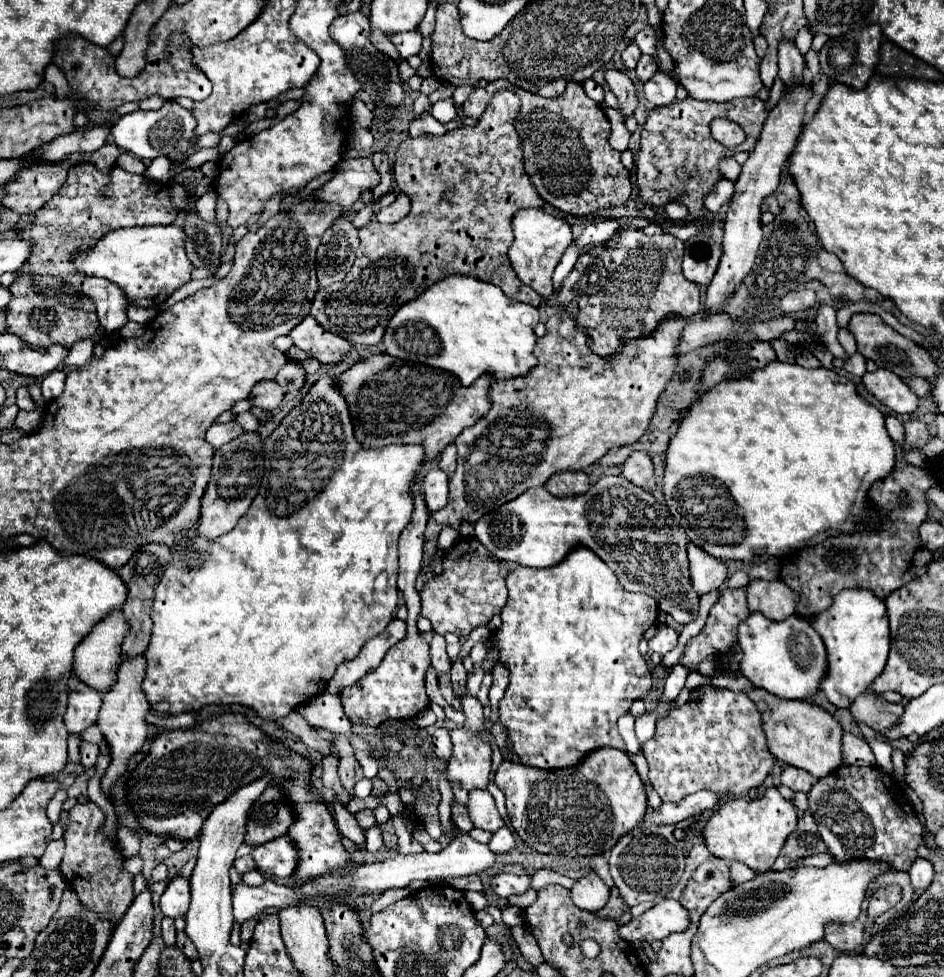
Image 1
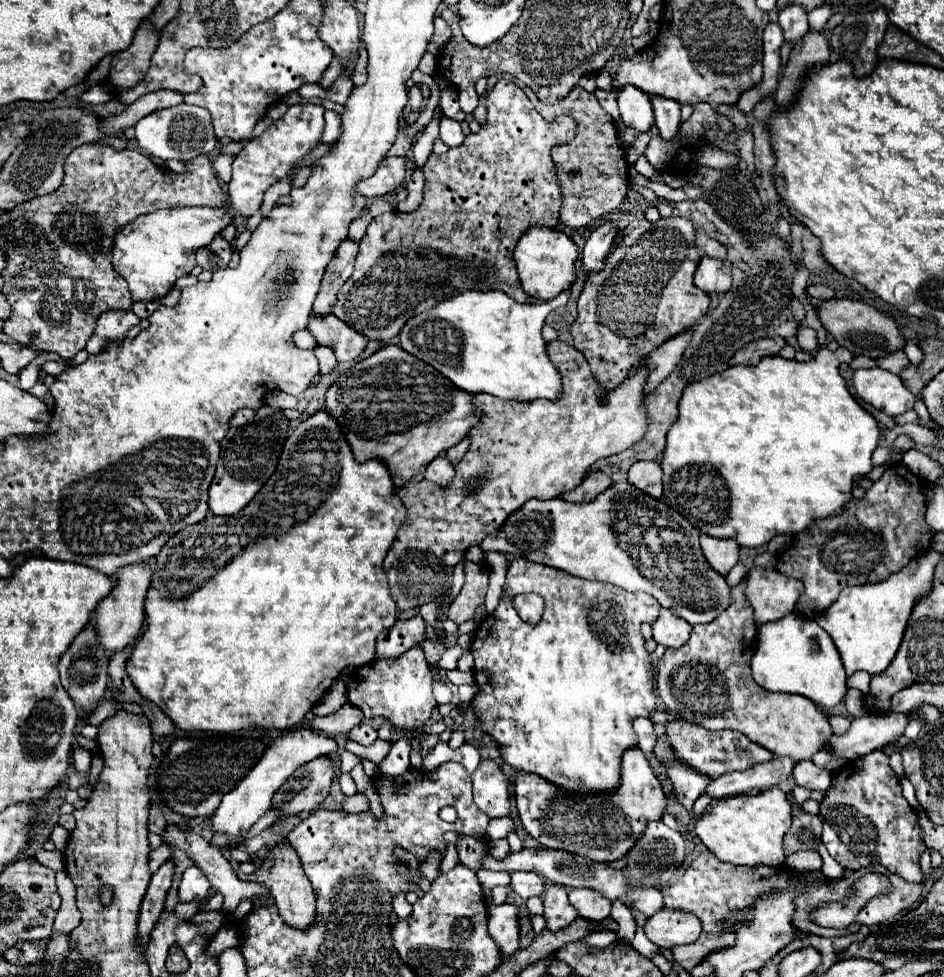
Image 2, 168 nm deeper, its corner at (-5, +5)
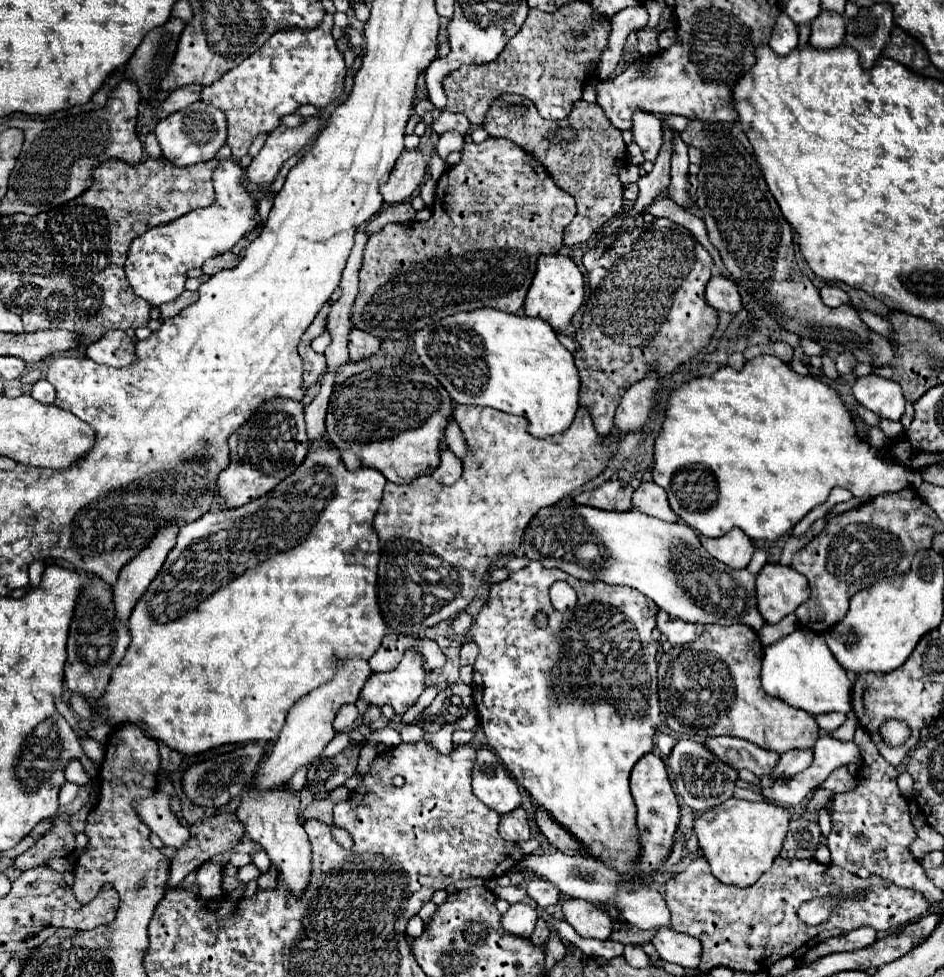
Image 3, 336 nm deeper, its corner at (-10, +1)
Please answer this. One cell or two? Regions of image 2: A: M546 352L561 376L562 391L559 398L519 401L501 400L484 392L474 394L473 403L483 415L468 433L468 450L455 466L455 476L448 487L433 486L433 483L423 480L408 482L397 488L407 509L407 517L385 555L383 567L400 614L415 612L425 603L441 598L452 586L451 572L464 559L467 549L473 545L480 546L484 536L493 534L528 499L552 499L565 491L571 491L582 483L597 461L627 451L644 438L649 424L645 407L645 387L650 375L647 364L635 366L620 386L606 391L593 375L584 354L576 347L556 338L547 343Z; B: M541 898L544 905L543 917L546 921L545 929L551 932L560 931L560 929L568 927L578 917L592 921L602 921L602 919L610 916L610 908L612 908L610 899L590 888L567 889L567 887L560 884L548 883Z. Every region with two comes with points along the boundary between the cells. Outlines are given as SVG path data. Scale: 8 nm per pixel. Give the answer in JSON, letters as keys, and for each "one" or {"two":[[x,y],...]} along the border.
{"A":"one","B":{"two":[[568,889],[567,896],[569,902],[576,909],[579,916]]}}

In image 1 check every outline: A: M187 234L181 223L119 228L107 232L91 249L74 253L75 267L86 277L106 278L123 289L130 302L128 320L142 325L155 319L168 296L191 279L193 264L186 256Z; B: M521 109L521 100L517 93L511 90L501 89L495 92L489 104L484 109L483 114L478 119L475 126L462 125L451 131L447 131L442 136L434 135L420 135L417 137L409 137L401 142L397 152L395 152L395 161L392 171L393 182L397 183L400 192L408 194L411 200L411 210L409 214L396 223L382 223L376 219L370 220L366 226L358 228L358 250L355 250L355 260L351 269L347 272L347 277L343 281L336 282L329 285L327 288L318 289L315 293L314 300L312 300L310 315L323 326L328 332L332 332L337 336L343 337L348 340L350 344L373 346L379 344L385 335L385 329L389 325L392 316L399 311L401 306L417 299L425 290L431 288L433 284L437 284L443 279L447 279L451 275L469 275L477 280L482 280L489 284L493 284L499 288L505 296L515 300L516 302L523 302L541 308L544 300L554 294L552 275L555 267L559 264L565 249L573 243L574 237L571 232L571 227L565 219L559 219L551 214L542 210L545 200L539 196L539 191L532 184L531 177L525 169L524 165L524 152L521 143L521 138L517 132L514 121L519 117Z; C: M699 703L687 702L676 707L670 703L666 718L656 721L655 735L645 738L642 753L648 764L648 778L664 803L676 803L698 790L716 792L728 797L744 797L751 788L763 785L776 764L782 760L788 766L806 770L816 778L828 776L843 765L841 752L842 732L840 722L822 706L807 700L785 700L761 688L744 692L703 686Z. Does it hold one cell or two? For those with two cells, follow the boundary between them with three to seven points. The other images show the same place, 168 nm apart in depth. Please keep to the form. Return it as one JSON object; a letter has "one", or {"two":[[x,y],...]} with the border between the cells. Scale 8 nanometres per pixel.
{"A":{"two":[[130,305],[144,307],[158,309]]},"B":{"two":[[541,208],[524,207],[513,215],[513,239],[507,257],[516,275],[544,299]]},"C":{"two":[[746,693],[760,714],[766,748],[776,759]]}}

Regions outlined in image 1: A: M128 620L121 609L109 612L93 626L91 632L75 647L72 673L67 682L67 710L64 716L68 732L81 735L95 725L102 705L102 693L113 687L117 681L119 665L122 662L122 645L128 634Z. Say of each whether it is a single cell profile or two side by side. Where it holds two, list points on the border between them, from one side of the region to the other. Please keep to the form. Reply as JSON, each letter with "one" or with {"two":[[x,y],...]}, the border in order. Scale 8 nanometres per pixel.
{"A":{"two":[[72,673],[87,684],[101,693]]}}

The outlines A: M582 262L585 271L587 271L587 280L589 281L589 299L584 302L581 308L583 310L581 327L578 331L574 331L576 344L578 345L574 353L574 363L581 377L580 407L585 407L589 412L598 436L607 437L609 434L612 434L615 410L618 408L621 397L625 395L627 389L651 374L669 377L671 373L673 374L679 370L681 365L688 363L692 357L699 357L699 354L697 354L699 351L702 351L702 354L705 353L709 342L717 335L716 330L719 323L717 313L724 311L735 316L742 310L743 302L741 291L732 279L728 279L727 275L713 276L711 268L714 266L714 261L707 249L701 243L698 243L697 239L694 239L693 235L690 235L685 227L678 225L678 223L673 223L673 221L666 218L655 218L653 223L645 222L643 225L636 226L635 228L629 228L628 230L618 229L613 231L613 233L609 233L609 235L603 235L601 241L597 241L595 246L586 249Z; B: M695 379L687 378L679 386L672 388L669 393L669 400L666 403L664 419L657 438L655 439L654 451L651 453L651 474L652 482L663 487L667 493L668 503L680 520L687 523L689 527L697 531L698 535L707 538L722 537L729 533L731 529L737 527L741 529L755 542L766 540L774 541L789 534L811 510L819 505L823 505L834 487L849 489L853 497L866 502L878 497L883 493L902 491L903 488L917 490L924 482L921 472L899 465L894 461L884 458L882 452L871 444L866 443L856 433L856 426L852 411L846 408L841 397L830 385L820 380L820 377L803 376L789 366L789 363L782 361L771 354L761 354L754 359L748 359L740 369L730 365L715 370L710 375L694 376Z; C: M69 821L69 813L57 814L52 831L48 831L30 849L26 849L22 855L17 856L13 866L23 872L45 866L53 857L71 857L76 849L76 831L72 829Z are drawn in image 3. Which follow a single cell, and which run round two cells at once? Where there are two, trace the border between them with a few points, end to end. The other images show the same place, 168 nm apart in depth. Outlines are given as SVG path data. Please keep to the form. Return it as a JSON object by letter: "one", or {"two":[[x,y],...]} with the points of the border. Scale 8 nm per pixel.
{"A":{"two":[[714,276],[706,284],[704,294],[705,300],[718,311]]},"B":"one","C":"one"}

